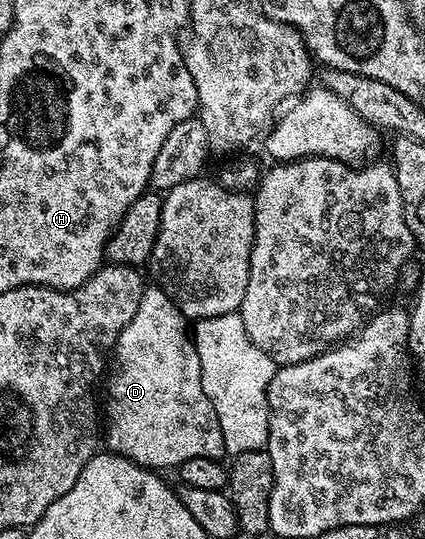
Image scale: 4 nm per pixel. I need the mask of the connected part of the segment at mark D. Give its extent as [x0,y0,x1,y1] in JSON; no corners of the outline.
[104,286,227,470]

